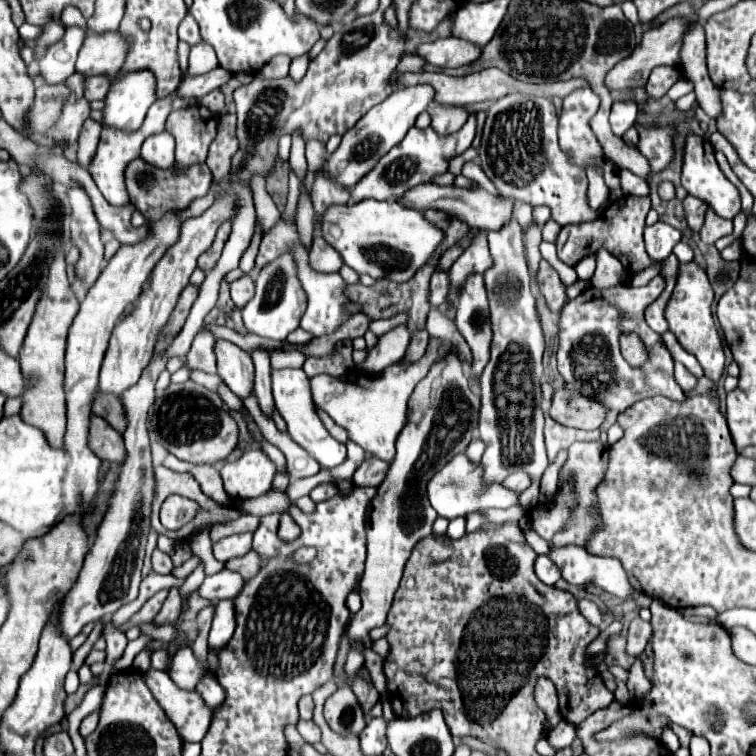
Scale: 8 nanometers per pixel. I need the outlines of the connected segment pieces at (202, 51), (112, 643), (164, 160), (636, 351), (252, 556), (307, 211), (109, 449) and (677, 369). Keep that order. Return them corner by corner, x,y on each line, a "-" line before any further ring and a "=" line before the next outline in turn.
208,44
192,46
192,50
190,50
190,60
188,60
188,70
184,72
184,78
210,72
214,66
218,66
218,60
216,60
214,50
212,50
=
110,620
104,622
104,630
102,630
102,638
106,640
106,652
108,652
108,658
106,658
106,664
112,664
112,660
118,660
128,644
124,632
114,626
=
170,132
148,136
142,144
142,158
158,168
170,168
174,164
174,140
=
622,334
620,336
620,348
622,348
622,356
633,367
640,367
640,364
644,364
644,360
648,358
647,350
644,350
644,346
640,344
638,338
634,338
634,334
=
248,552
246,556
240,556
240,558
232,558
226,562
226,568
232,570
232,572
238,572
244,580
250,580
252,576
258,574
260,570
260,558
256,552
=
304,192
300,194
300,200
298,200
298,230
300,230
300,238
302,242
306,244
306,248
310,248
310,242
312,242
312,236
314,236
314,228
312,228
312,218
314,218
314,208
312,208
312,202
308,196
304,196
=
94,414
90,420
90,446
100,460
116,462
116,464
124,462
126,448
122,434
116,432
104,418
=
680,362
674,364
674,376
676,376
676,382
680,384
680,388
682,388
684,392
690,392
690,390
694,388
694,384
696,384
696,376
692,376
692,374
686,370
686,366
680,364

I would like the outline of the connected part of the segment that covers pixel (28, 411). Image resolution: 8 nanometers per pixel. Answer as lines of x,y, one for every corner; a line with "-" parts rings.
60,242
58,250
56,250
56,258
50,266
48,284
42,292
36,314
28,328
28,336
20,348
20,364
22,364
24,376
36,380
34,388
30,388
22,394
24,404
22,404
20,414
28,424
42,428
48,436
48,442
56,448
62,446
62,436
66,430
66,404
64,404
66,398
64,398
64,388
62,388
66,334
78,312
78,300
70,292
70,284
66,280
65,251
64,242

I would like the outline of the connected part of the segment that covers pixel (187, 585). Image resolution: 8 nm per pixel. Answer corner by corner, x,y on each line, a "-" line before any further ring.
200,562
198,566
196,566
196,570
184,580
184,584
182,584
182,588
180,588
180,594
182,596
186,596
186,594
190,594
190,592
194,592
196,590
196,586
200,586
200,582
204,580
204,562

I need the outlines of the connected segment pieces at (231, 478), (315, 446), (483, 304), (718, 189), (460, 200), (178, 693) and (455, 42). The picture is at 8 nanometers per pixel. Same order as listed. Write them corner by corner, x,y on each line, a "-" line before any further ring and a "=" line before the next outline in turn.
248,450
236,462
226,462
220,470
224,490
232,500
250,500
270,490
276,464
262,450
=
282,368
282,370
272,370
272,394
276,402
276,410
288,424
288,434
296,444
300,444
322,468
334,468
344,462
347,457
347,448
332,438
320,420
316,406
312,402
312,390
310,390
310,380
304,374
302,368
=
470,276
456,298
456,326
472,350
470,382
480,378
480,372
490,360
492,324
488,296
482,276
=
694,134
686,140
686,156
684,156
684,168
682,168
682,186
688,194
704,200
718,216
732,220
740,212
740,194
736,192
736,186
722,174
718,168
718,162
714,158
714,148
708,140
698,138
=
420,184
412,190
408,190
402,198
402,204
408,208
416,208
420,212
428,210
428,208
440,208
460,220
464,220
470,228
478,228
478,230
500,230
504,224
508,224
508,220
512,220
512,210
514,210
514,202
508,198
500,198
494,196
486,190
468,190
468,188
454,188
454,186
436,186
436,184
=
148,670
144,680
184,742
202,742
212,724
212,710
196,690
178,688
166,672
=
456,36
422,44
418,48
418,56
440,68
458,68
464,64
472,64
480,56
480,52
480,46
474,46
472,42
460,40

